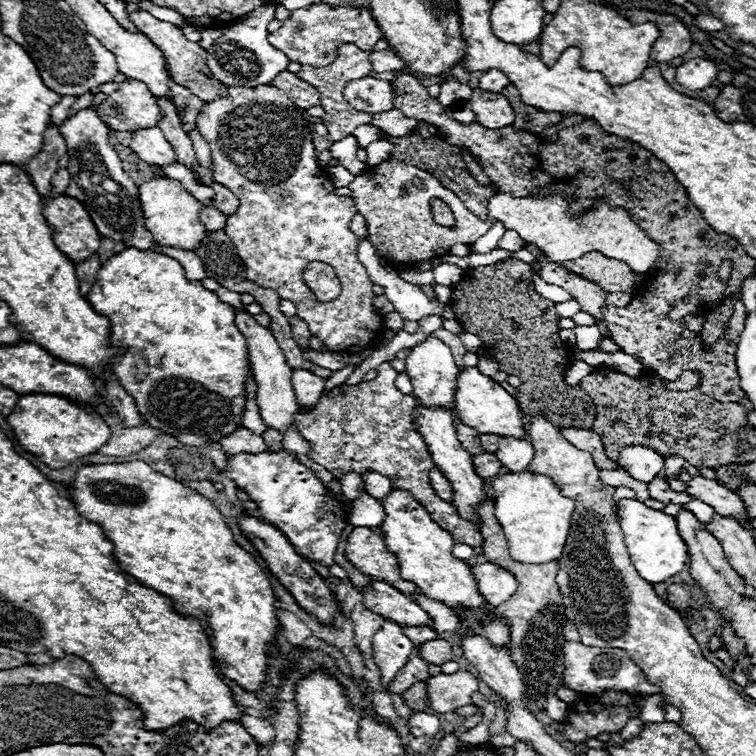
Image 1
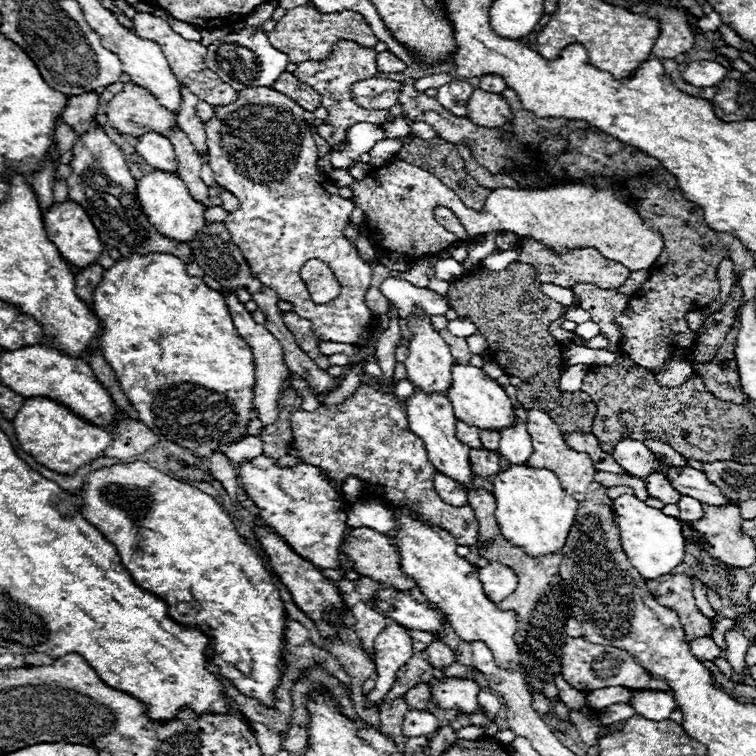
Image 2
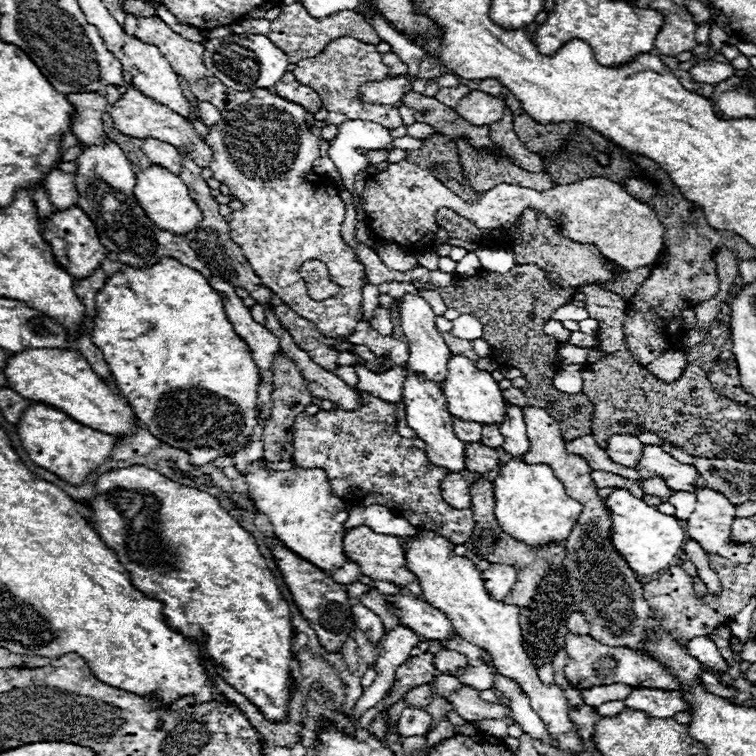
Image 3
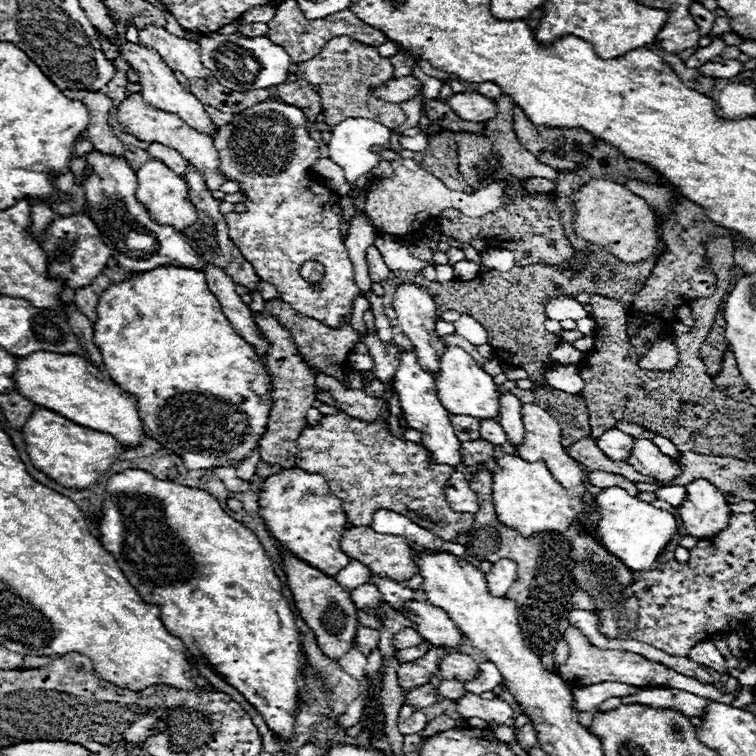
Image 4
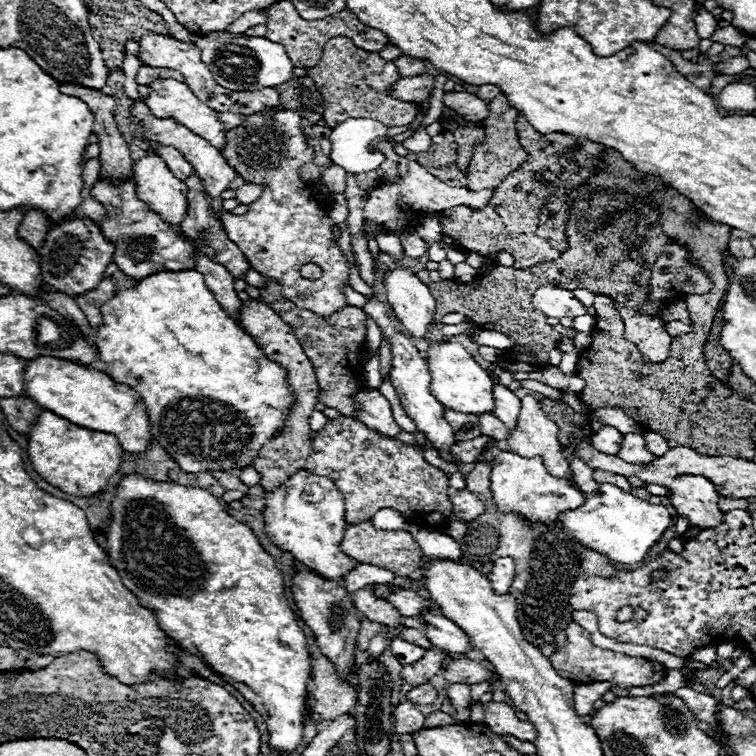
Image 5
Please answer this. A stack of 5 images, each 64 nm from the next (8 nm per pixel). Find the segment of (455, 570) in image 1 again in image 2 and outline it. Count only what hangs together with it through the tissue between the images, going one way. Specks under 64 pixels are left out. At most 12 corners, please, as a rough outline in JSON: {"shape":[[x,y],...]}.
{"shape":[[394,510],[402,572],[466,642],[520,670],[518,620],[454,538]]}

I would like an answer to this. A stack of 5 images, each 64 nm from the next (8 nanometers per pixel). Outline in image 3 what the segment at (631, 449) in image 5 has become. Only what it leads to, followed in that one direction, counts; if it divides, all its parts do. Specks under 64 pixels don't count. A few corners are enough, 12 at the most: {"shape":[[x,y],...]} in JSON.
{"shape":[[644,444],[636,470],[692,492],[696,468]]}

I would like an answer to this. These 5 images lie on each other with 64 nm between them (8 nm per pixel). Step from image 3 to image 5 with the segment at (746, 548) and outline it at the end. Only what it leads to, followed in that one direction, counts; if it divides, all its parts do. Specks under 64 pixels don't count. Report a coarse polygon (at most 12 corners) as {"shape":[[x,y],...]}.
{"shape":[[682,474],[666,484],[670,504],[692,528],[714,528],[724,514],[708,478]]}

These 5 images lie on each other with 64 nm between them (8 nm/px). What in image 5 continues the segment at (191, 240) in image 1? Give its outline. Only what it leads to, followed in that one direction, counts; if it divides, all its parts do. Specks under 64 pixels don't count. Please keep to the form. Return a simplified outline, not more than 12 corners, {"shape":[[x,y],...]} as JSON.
{"shape":[[156,154],[134,162],[138,198],[178,226],[186,184]]}

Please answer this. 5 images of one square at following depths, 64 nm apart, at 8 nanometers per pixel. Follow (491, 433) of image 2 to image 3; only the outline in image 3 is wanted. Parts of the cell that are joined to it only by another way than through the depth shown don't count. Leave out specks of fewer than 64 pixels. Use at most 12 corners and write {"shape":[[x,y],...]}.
{"shape":[[496,424],[482,426],[480,442],[498,448],[504,436]]}

